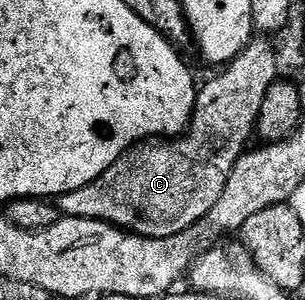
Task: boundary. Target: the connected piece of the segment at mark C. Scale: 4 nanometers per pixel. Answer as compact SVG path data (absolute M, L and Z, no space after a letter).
M262 37L255 38L233 59L215 79L197 88L194 96L194 117L185 132L177 137L155 137L129 147L108 170L100 173L96 181L72 193L57 196L56 202L63 216L71 219L99 219L142 236L144 239L167 239L184 233L190 227L203 222L209 216L212 205L220 201L224 185L228 185L228 173L247 150L250 135L255 134L260 117L260 105L264 105L264 93L279 78L276 71L275 48Z

